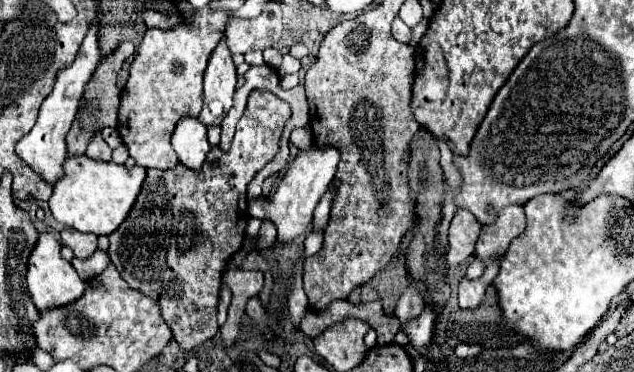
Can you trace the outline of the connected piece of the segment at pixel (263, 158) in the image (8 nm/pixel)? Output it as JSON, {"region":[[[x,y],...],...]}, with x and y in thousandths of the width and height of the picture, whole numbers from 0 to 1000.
{"region":[[[402,242],[393,258],[393,274],[380,323],[374,333],[374,355],[361,403],[349,403],[345,392],[333,392],[320,452],[304,462],[301,452],[279,441],[273,457],[248,457],[235,452],[219,532],[203,570],[203,586],[194,591],[194,608],[172,634],[172,694],[185,715],[188,737],[200,763],[229,796],[241,801],[254,828],[254,855],[273,892],[273,909],[282,919],[289,946],[304,946],[320,919],[336,914],[345,892],[342,871],[342,801],[345,801],[345,758],[349,731],[355,726],[358,699],[383,661],[386,608],[393,591],[390,575],[390,522],[386,505],[399,484],[409,452],[415,452],[440,403],[440,366],[446,355],[446,333],[459,312],[456,285],[440,269],[427,247]]]}

